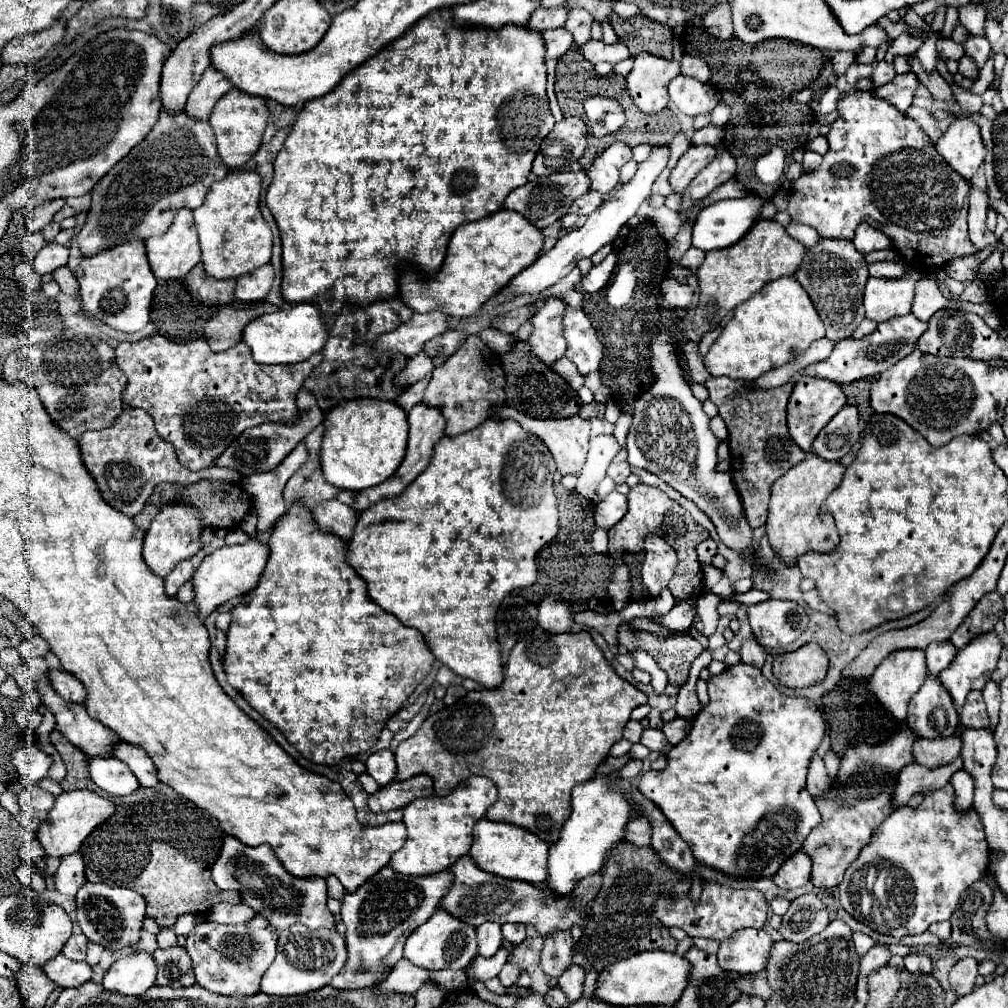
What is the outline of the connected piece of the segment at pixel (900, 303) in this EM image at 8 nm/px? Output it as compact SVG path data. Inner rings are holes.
M907 267L907 271L909 273L905 273L899 279L869 277L863 299L867 319L881 323L897 315L907 315L911 311L915 285L919 279L925 277L925 273L915 267Z

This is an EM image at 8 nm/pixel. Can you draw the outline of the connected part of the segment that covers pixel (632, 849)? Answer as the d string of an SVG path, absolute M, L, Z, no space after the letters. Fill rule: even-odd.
M621 841L611 849L601 875L603 887L589 907L591 921L583 929L583 939L575 943L573 963L581 965L585 971L595 969L599 973L607 965L613 965L613 961L641 951L675 951L677 943L671 939L669 931L651 915L651 909L655 897L661 891L669 891L671 895L687 893L691 889L691 877L671 869L653 847L637 847L629 841Z

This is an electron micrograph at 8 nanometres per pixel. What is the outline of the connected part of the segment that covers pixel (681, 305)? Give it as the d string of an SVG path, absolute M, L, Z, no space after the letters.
M667 277L665 279L665 301L675 307L675 309L685 309L689 307L693 297L693 289L689 285L681 285L675 279Z

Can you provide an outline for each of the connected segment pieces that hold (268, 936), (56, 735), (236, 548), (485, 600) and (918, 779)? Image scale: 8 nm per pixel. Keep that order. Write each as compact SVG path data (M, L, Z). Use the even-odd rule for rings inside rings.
M209 921L195 925L195 929L185 937L185 947L193 961L197 985L233 997L249 997L257 993L263 973L275 959L277 937L279 933L273 927L251 931L245 925L217 925Z
M57 729L51 731L51 743L55 745L57 753L61 755L61 759L67 765L67 775L61 781L63 791L73 791L73 789L83 789L83 787L97 791L91 777L87 777L89 775L89 759L85 757L85 753L81 753L81 749L77 749L75 745L71 745Z
M249 539L243 545L225 545L207 555L191 579L195 591L193 603L197 605L197 617L205 621L221 603L251 591L259 583L259 577L267 565L267 557L269 557L269 547L255 539Z
M489 419L489 421L485 421L485 425L479 425L477 429L473 429L469 433L455 435L455 437L445 435L435 445L435 455L433 455L429 467L401 495L389 497L385 501L371 505L369 509L365 509L357 521L355 535L349 539L347 561L359 573L359 577L367 583L369 597L379 607L393 613L403 625L419 629L423 633L423 637L427 639L429 647L433 649L435 657L443 665L447 665L457 675L461 675L465 679L473 679L473 681L477 681L485 687L491 687L491 689L503 681L503 663L501 663L501 655L499 655L499 641L497 641L497 629L495 629L497 607L513 589L529 587L535 583L535 579L537 579L537 563L535 563L537 551L543 545L547 545L549 541L553 541L555 535L559 533L557 499L553 493L555 471L557 471L557 467L555 467L555 459L553 459L551 451L545 447L545 443L537 435L525 431L521 427L521 423L515 419Z
M959 757L955 761L951 761L949 765L943 765L941 769L925 769L923 765L917 765L917 763L905 765L893 787L891 807L899 809L899 807L907 805L907 801L913 793L927 793L927 791L941 789L945 783L949 783L951 775L955 771L959 771L961 767L963 765L961 765Z

